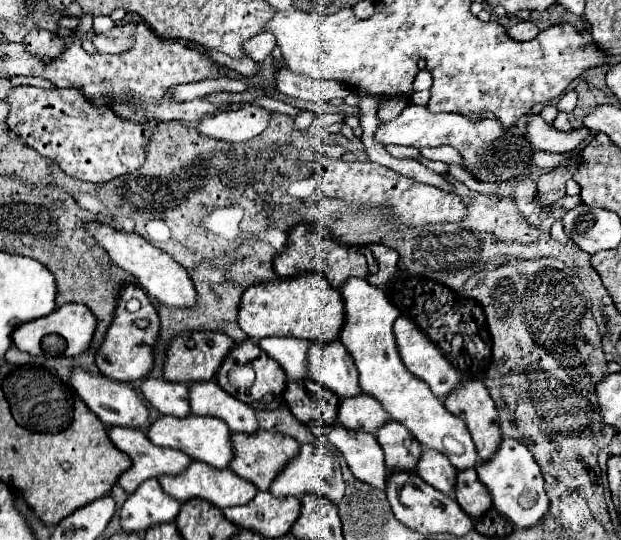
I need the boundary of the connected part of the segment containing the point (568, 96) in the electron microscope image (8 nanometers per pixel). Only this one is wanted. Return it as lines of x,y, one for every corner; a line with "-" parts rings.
567,91
561,101
557,103
557,109
559,111
565,111
565,113
571,113
575,109
575,103
577,103
577,93
575,91

